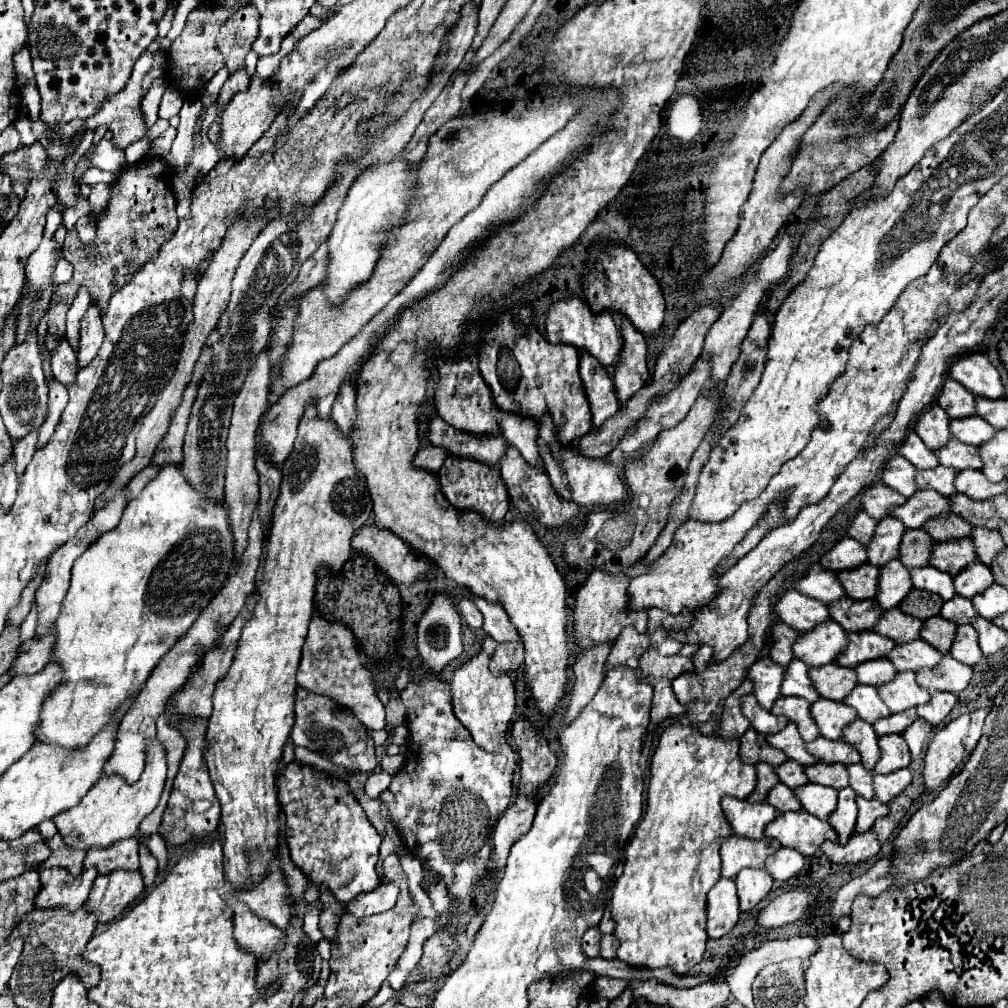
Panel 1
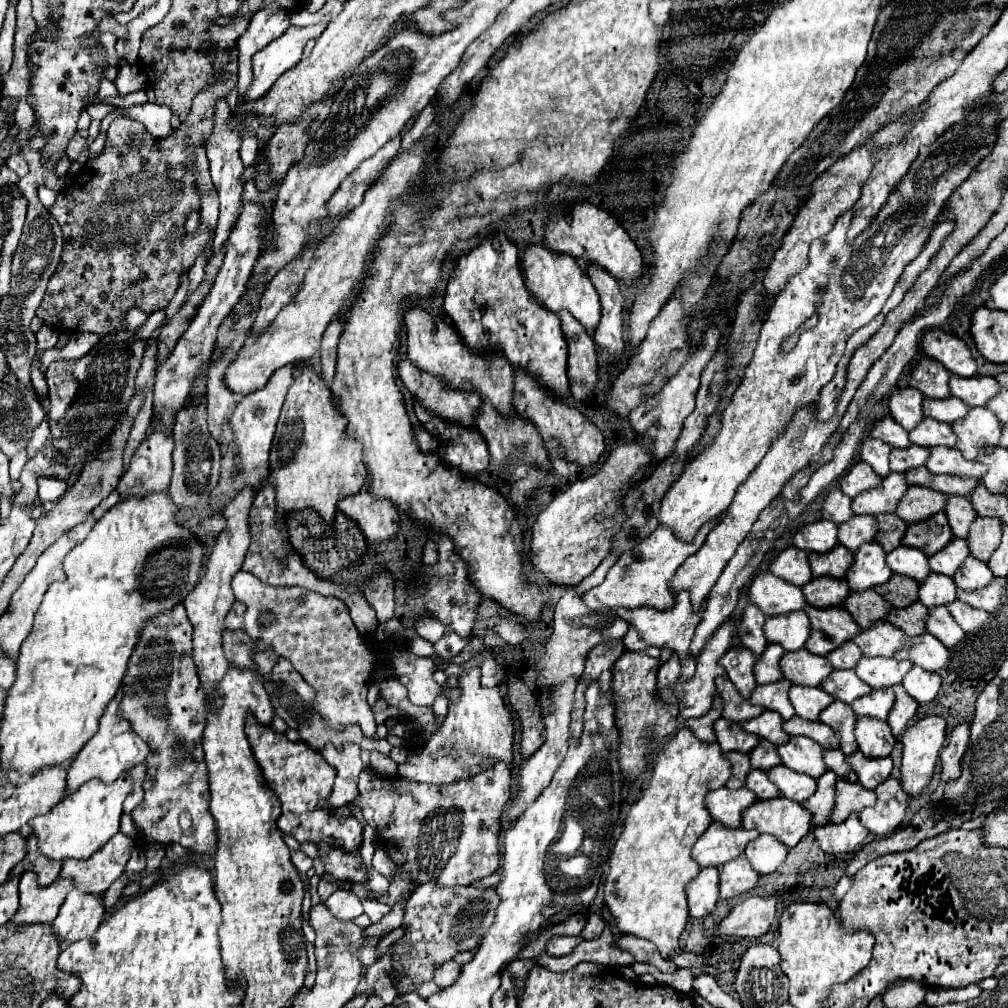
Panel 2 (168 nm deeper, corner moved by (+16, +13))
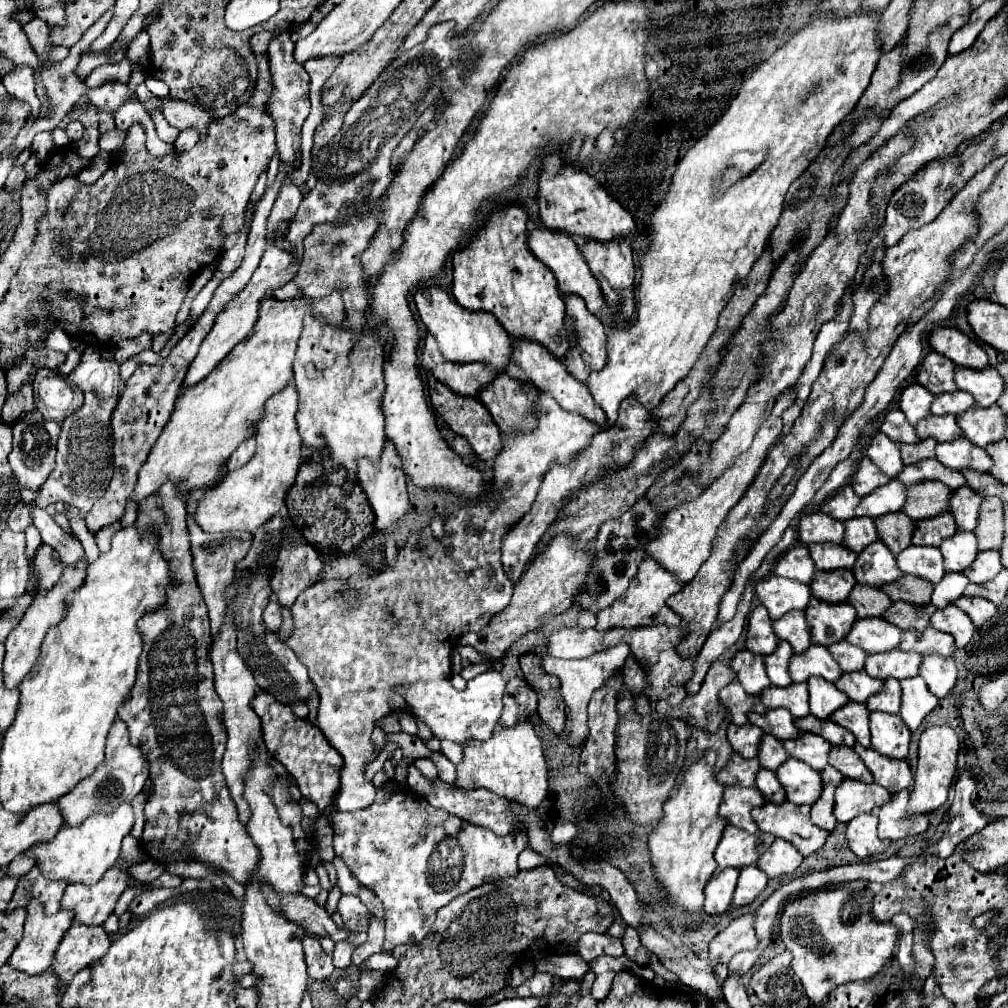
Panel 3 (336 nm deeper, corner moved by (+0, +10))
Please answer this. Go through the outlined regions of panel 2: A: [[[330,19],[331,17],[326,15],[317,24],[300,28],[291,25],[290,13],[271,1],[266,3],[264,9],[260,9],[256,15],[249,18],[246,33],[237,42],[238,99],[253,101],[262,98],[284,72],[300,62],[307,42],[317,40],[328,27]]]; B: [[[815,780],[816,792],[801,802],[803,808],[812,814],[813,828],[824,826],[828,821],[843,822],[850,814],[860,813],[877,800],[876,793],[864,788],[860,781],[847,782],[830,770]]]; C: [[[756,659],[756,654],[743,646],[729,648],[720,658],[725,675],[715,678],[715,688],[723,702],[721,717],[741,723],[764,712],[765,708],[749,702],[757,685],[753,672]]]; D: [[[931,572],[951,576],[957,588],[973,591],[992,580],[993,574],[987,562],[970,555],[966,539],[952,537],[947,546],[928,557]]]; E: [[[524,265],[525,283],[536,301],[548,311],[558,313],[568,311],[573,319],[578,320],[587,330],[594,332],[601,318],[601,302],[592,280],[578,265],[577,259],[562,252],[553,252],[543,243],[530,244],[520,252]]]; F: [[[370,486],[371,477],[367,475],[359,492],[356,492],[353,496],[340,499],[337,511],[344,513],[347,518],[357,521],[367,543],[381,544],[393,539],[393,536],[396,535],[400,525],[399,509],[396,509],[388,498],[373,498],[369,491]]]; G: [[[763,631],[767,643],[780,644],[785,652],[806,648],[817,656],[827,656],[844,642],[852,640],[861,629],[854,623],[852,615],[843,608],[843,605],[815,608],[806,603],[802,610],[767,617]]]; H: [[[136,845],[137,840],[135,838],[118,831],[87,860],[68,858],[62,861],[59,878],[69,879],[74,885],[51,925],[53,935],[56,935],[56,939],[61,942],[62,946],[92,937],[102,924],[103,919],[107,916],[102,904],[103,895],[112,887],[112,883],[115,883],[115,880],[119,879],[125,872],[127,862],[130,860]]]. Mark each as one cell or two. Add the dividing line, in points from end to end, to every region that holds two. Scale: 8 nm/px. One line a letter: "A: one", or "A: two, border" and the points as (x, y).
A: two, border (291, 25), (252, 57), (252, 78), (249, 88), (244, 94), (244, 99)
B: two, border (838, 777), (835, 783), (833, 805), (829, 815), (830, 820)
C: two, border (724, 675), (735, 689), (748, 699)
D: two, border (969, 554), (953, 573), (953, 576)
E: one
F: one
G: two, border (803, 608), (809, 620), (809, 636), (803, 644), (804, 647)
H: two, border (74, 885), (85, 894), (100, 895), (102, 897)

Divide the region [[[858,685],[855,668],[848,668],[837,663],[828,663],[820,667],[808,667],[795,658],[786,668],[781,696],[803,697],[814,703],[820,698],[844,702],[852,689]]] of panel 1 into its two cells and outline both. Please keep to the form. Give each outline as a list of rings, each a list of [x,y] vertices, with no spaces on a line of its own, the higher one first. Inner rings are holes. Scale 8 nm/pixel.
[[[800,659],[792,660],[791,665],[786,668],[783,688],[780,690],[781,696],[803,697],[810,703],[818,701],[821,696],[816,691],[812,678],[810,678],[810,668]]]
[[[828,663],[810,668],[810,678],[821,698],[844,702],[852,689],[858,685],[855,668],[848,668],[837,663]]]

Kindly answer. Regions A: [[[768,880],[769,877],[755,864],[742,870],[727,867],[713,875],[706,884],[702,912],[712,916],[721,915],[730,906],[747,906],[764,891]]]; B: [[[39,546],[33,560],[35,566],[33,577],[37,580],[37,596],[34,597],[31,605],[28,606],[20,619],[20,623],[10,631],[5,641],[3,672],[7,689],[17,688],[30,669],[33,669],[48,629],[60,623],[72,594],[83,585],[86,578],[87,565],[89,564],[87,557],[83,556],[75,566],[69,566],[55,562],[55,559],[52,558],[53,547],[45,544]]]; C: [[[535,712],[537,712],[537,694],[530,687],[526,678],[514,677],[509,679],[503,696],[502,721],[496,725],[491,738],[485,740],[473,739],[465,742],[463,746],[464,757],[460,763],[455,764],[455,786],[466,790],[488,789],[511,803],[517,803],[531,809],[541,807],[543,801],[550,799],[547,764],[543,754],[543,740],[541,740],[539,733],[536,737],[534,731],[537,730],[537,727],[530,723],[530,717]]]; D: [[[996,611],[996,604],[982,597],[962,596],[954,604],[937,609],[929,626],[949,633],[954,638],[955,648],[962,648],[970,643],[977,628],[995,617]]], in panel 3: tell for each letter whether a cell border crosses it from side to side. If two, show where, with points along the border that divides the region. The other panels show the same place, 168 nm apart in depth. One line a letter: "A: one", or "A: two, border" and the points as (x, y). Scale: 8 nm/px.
A: two, border (740, 870), (732, 894), (731, 905)
B: two, border (63, 564), (57, 583), (43, 593), (37, 594)
C: two, border (529, 718), (527, 716), (519, 717), (511, 725), (506, 725), (501, 721)
D: two, border (952, 604), (955, 604), (971, 620), (976, 628)

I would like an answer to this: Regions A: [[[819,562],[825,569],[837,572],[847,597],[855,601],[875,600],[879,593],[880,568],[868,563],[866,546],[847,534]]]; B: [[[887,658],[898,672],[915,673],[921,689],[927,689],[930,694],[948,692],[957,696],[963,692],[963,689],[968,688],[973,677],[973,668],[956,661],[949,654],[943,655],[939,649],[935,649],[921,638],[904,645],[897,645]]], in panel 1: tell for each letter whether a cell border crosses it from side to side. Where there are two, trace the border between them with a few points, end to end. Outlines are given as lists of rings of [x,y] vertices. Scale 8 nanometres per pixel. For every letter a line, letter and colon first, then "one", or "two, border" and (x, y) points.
A: two, border (867, 562), (856, 568), (837, 572)
B: two, border (944, 655), (934, 667), (922, 668), (915, 673)

